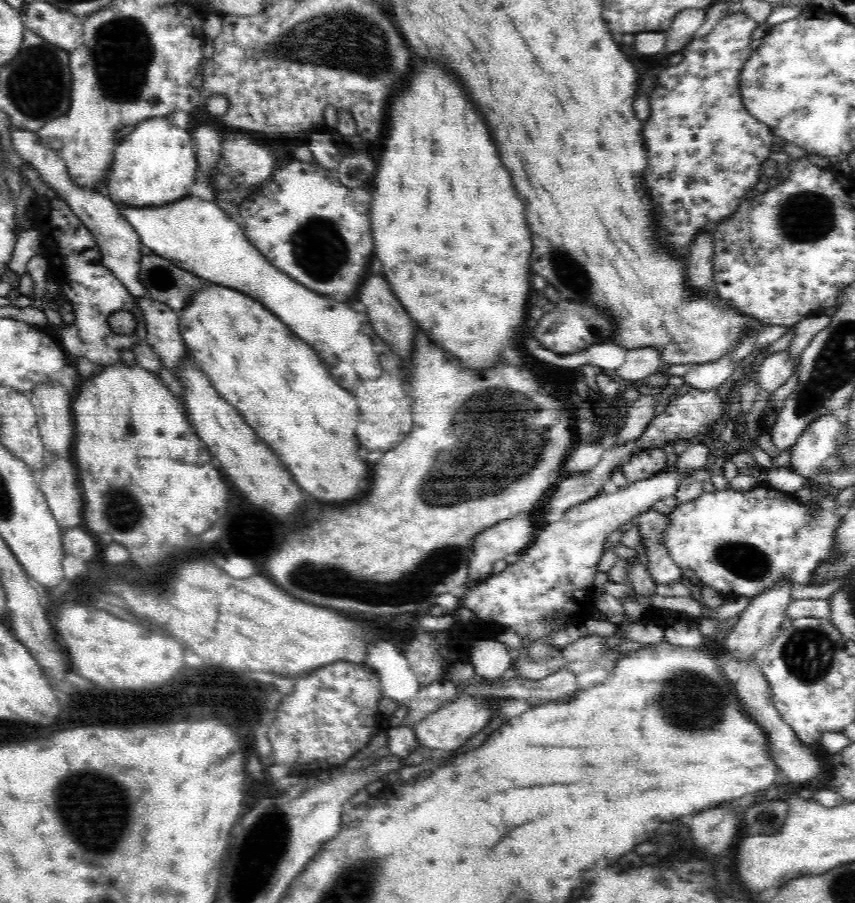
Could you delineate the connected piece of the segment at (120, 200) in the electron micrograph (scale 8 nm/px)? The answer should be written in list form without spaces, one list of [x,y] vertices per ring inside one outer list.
[[[162,117],[136,123],[133,132],[118,142],[114,160],[106,178],[108,198],[117,205],[155,207],[190,197],[188,188],[196,182],[195,147],[188,129],[180,129],[173,121]]]

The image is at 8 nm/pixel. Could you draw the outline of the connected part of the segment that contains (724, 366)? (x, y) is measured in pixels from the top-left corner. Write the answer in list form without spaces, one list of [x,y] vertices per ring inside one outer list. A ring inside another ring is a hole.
[[[728,351],[715,361],[692,365],[683,376],[684,383],[686,382],[689,387],[692,387],[692,390],[700,390],[701,392],[718,390],[721,384],[729,380],[733,370],[732,351]]]

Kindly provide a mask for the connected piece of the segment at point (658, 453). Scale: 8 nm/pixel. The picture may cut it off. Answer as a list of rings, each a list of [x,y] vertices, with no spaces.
[[[662,449],[641,451],[621,466],[629,483],[636,482],[656,474],[666,466],[667,456]]]

